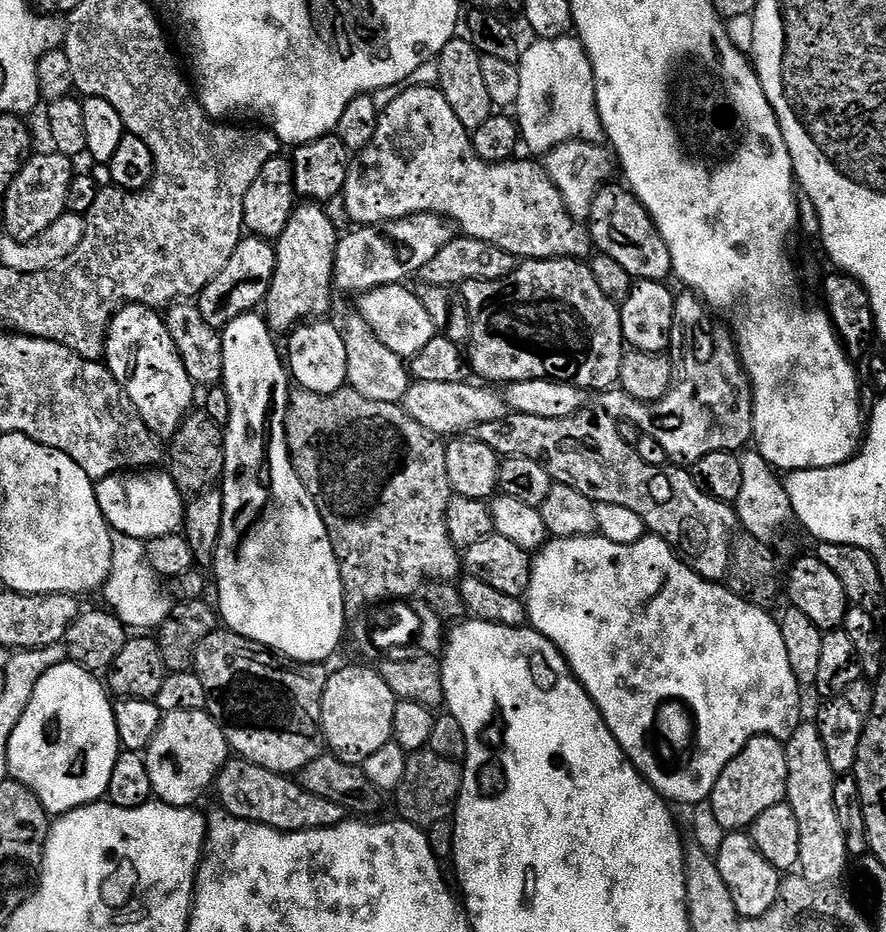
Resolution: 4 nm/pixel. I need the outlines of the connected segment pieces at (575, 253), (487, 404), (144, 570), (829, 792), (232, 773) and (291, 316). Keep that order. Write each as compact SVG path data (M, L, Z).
M439 87L407 88L400 90L405 90L405 92L397 91L395 93L397 96L388 105L383 105L378 130L374 130L374 138L358 153L358 158L353 159L348 165L348 177L344 183L342 201L344 200L344 208L348 211L349 218L353 220L351 222L353 225L380 226L389 220L402 220L407 216L418 216L423 212L429 212L451 222L463 235L472 236L475 240L481 240L482 242L490 242L494 246L506 250L511 256L523 258L524 260L555 260L557 258L584 260L588 258L591 252L594 252L592 233L588 231L581 221L579 224L572 217L575 215L572 215L570 210L565 207L564 199L559 190L554 186L552 179L548 177L547 171L541 165L539 168L538 165L531 164L528 160L517 159L515 161L515 164L517 163L516 176L504 176L505 165L490 164L474 150L469 129L464 128L462 122L458 122L458 114L454 114L454 109L450 106L450 102L446 102L446 98L440 92Z
M413 381L404 395L402 407L412 420L441 438L465 433L462 431L472 426L478 428L481 424L504 420L508 407L503 397L498 392L470 384Z
M121 532L112 534L112 570L102 589L102 597L113 616L118 617L129 630L156 630L165 624L174 607L174 599L164 589L165 581L152 568L145 541L130 538Z
M802 722L798 730L786 741L788 759L788 794L786 802L798 818L798 838L800 839L799 875L811 884L837 883L836 879L850 863L846 838L842 834L842 822L838 822L838 810L834 810L834 786L837 772L826 758L826 746L822 746L822 734L815 723Z
M229 759L224 769L216 777L214 793L220 799L219 807L228 815L239 820L249 820L251 824L265 824L279 832L309 832L319 828L333 828L345 819L346 813L342 806L329 802L327 798L318 798L318 794L310 794L291 775L271 772L249 760Z
M316 202L297 203L290 222L286 222L286 230L282 230L279 240L275 241L276 273L262 305L263 315L273 333L287 333L301 322L329 315L328 307L334 293L332 270L338 231L335 222L320 208L323 207Z

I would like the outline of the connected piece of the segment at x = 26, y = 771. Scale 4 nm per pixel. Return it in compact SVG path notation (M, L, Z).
M65 662L54 666L54 670L49 670L38 681L34 698L30 698L26 714L22 714L22 722L18 722L14 734L10 734L9 777L30 789L50 814L72 812L84 804L97 803L108 791L114 762L121 754L122 745L112 709L113 697L109 689L96 680L99 679L80 664Z

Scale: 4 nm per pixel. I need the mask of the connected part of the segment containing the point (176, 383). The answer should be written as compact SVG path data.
M125 304L108 325L103 359L107 368L114 374L114 378L123 384L125 394L130 398L130 402L134 402L138 414L146 422L149 430L161 438L175 436L184 417L193 411L194 385L190 374L186 374L186 366L182 366L182 358L176 352L174 338L170 338L165 317L157 309L147 308L144 304Z

